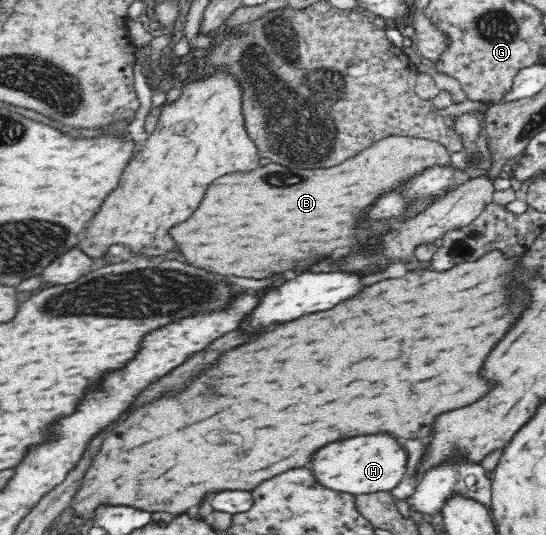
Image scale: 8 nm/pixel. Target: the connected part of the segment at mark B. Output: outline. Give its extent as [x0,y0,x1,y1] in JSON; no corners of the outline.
[170,137,452,279]

